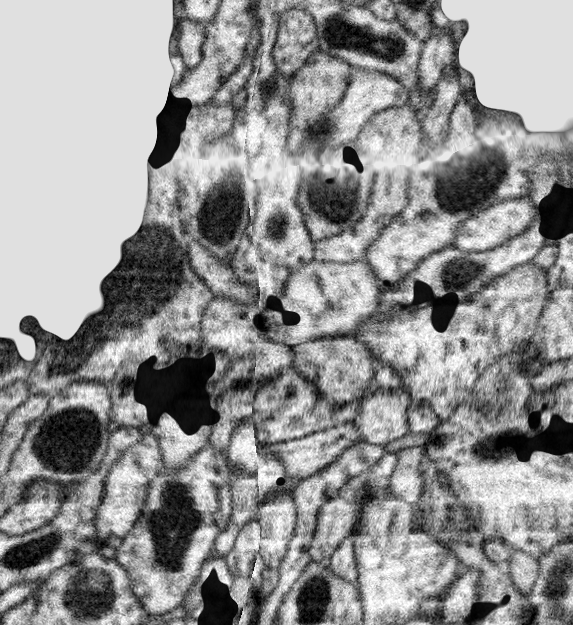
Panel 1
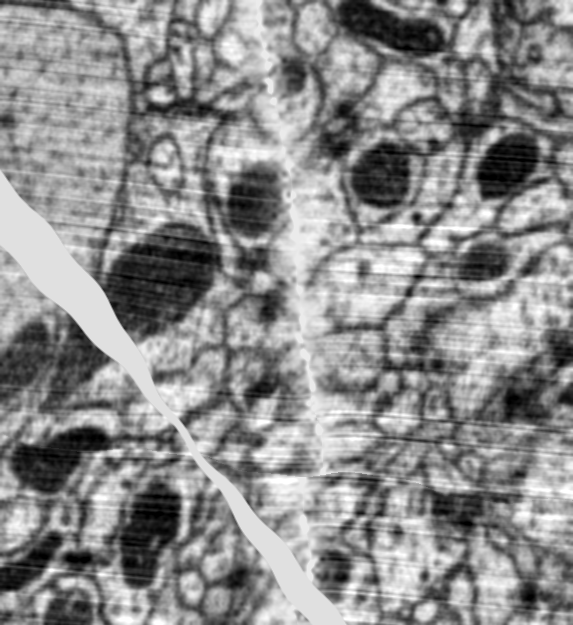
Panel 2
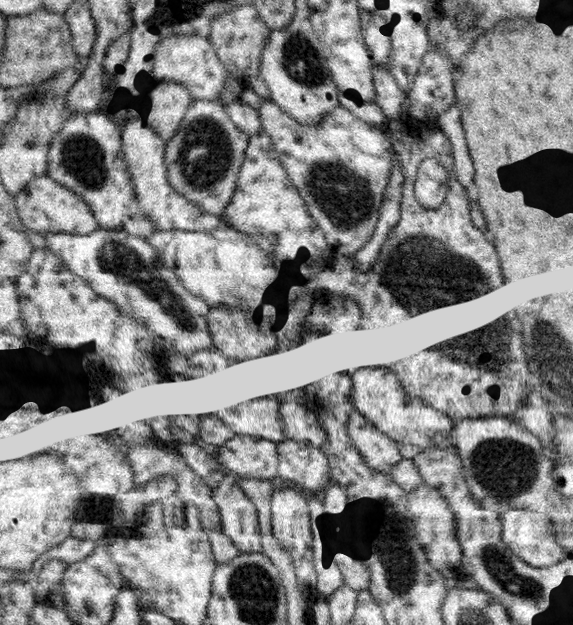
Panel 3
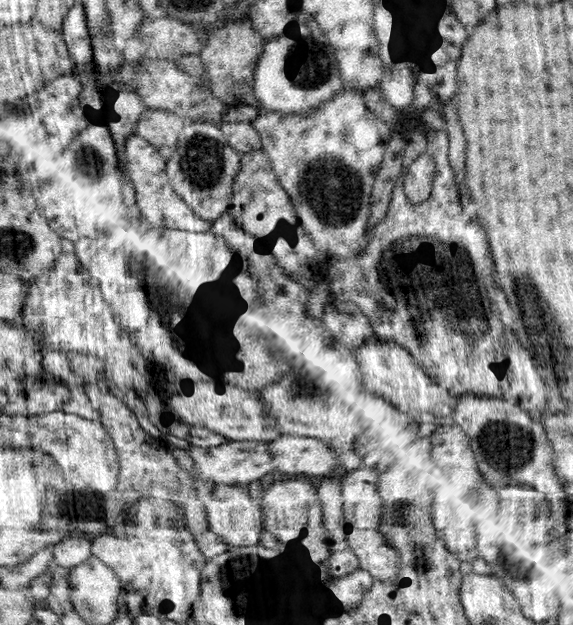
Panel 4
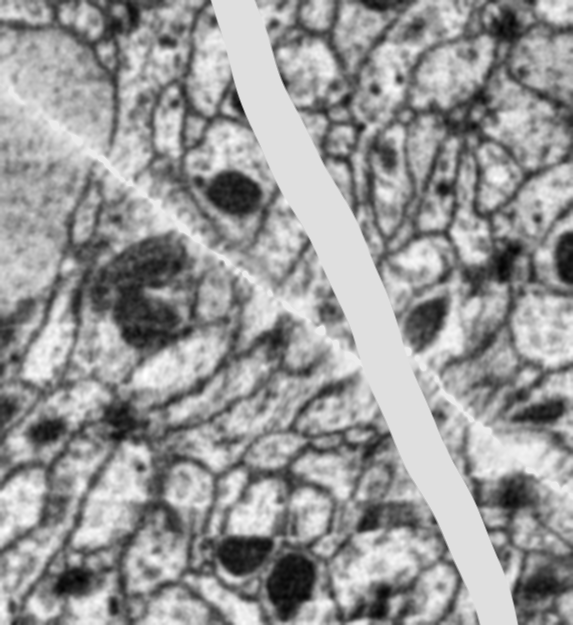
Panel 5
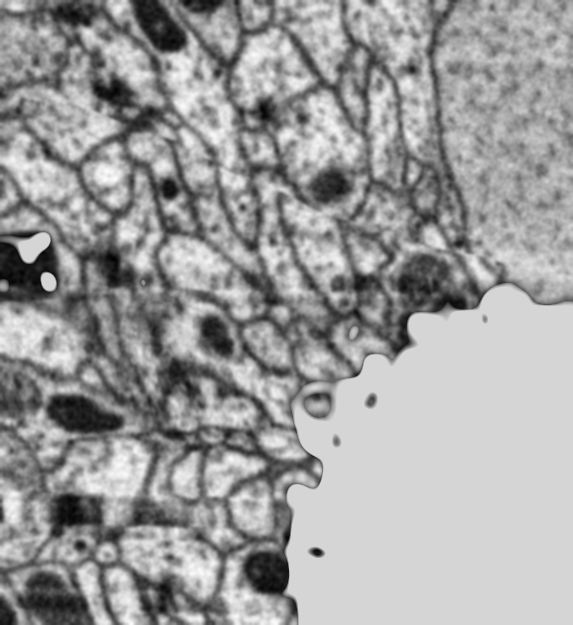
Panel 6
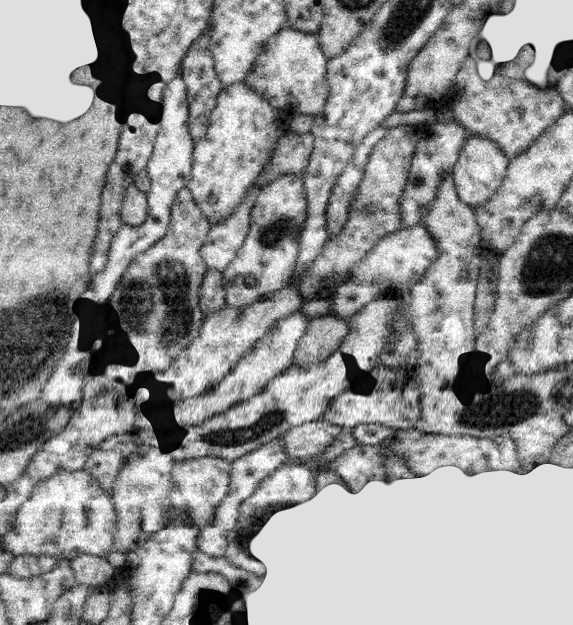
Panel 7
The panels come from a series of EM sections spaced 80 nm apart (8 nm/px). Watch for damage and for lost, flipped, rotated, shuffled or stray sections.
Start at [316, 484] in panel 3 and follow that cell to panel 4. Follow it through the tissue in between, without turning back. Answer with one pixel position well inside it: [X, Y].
[300, 455]

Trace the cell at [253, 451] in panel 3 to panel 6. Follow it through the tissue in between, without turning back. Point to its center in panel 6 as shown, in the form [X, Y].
[224, 468]

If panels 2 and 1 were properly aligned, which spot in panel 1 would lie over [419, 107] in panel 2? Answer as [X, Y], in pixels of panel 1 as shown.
[389, 120]

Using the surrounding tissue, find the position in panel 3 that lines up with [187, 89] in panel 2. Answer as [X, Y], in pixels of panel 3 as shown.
[403, 100]

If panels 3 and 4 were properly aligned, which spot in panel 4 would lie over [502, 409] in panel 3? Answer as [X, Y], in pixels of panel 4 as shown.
[500, 388]

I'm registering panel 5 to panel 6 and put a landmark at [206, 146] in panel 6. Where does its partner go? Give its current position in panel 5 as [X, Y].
[383, 142]

